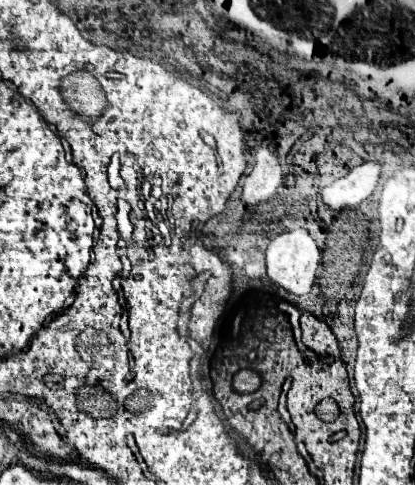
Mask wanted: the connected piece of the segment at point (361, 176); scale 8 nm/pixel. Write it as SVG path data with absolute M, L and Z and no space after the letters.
M365 161L363 165L355 167L347 177L337 179L333 185L321 191L323 201L331 209L345 209L345 207L359 207L377 187L381 175L379 161Z

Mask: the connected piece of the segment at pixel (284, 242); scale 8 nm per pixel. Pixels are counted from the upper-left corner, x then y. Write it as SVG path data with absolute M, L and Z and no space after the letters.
M305 229L281 233L267 247L267 275L269 275L269 279L293 295L305 295L311 291L311 287L317 279L319 265L321 265L321 251Z

